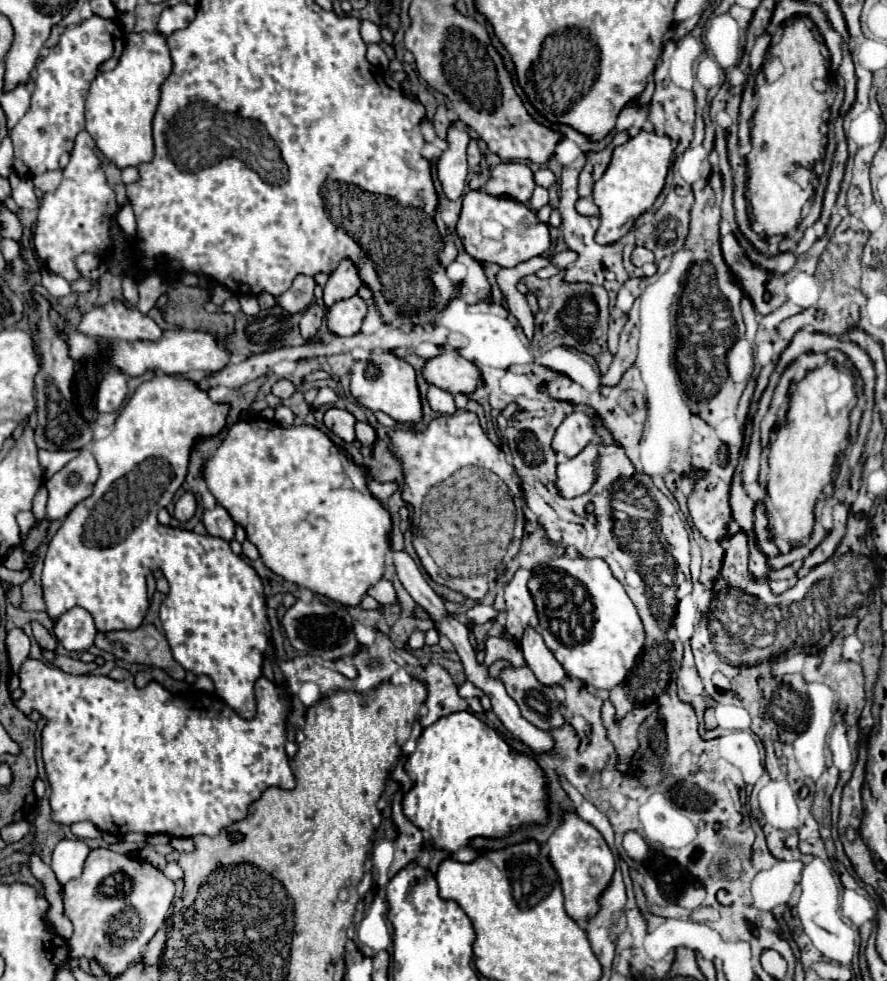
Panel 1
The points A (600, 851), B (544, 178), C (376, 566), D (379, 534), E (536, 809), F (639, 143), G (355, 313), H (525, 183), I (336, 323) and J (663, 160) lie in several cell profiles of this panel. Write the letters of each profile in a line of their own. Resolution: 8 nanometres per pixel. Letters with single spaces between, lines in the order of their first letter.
A
B
C D
E
F J
G I
H

